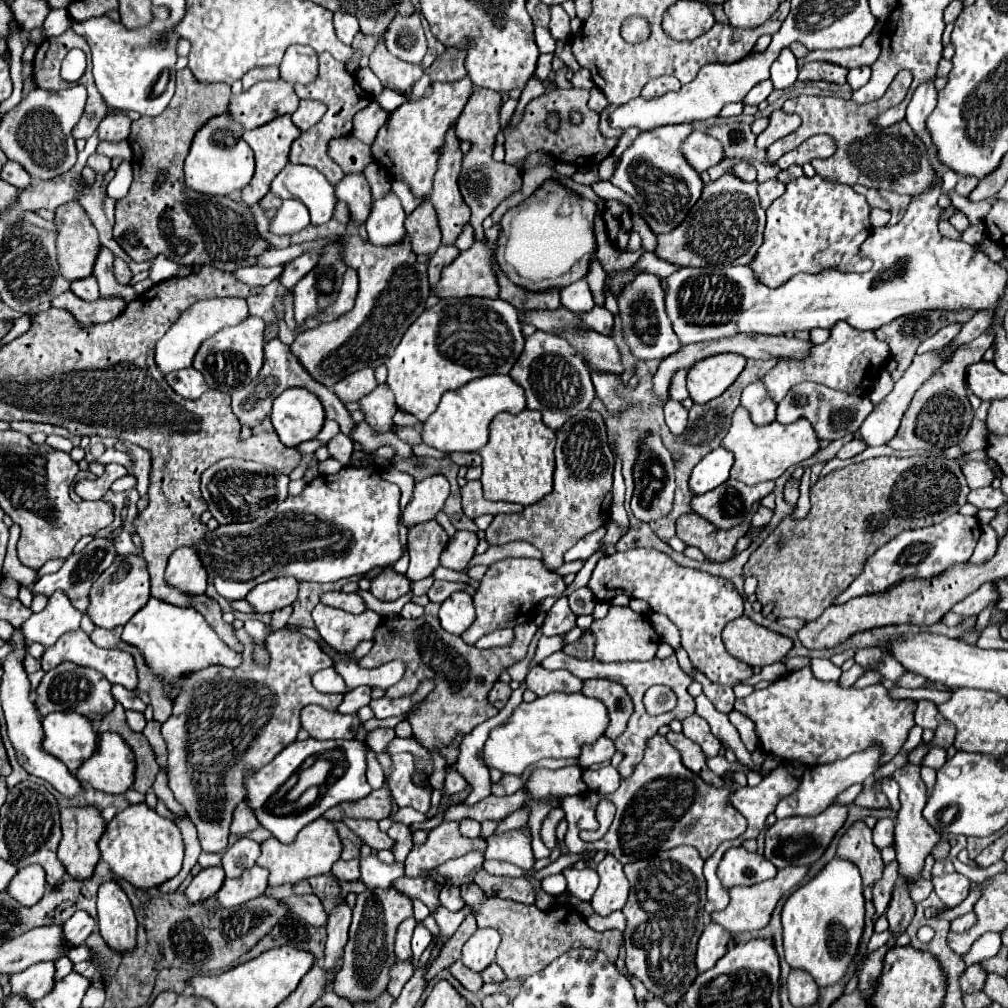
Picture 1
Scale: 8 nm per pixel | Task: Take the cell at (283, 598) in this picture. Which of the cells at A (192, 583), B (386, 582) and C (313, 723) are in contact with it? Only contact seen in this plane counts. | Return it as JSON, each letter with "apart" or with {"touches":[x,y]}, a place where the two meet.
{"A":"apart","B":"apart","C":"apart"}

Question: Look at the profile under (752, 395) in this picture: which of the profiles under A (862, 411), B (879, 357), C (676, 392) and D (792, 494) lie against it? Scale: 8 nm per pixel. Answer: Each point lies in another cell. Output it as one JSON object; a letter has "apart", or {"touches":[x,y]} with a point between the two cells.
{"A":{"touches":[776,411]},"B":{"touches":[768,392]},"C":"apart","D":"apart"}

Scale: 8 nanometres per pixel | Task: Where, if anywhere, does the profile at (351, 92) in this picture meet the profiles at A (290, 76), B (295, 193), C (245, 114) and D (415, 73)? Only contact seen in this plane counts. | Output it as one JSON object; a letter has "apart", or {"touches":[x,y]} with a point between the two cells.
{"A":{"touches":[316,74]},"B":{"touches":[314,168]},"C":{"touches":[296,93]},"D":"apart"}

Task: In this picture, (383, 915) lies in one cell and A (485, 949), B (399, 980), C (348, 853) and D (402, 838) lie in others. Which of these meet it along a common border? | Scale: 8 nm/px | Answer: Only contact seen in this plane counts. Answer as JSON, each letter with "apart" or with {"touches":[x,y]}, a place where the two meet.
{"A":"apart","B":{"touches":[389,974]},"C":"apart","D":"apart"}

